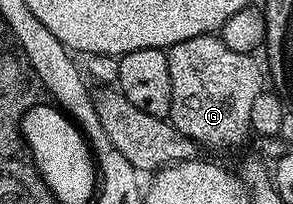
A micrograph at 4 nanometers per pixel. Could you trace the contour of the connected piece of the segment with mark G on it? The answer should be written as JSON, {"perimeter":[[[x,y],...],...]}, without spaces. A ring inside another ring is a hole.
{"perimeter":[[[216,34],[186,38],[173,44],[167,53],[172,87],[171,124],[196,145],[205,144],[208,148],[232,148],[250,136],[250,109],[266,84],[261,65],[256,65],[257,57],[230,50]]]}

